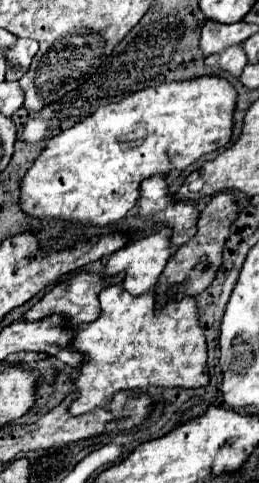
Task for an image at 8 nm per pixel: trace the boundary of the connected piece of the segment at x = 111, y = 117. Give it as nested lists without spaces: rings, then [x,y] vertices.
[[[201,76],[183,82],[139,90],[121,102],[107,104],[77,126],[51,138],[19,186],[19,208],[33,218],[63,220],[65,224],[109,226],[121,220],[139,198],[139,182],[155,174],[185,170],[195,160],[225,146],[231,138],[235,90],[223,78]]]

